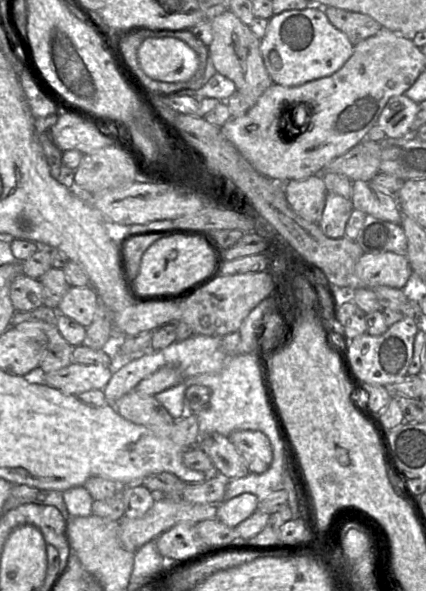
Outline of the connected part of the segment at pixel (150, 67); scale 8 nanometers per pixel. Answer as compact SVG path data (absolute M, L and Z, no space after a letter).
M148 37L137 50L144 73L156 81L183 83L199 69L197 53L184 41L174 37Z

